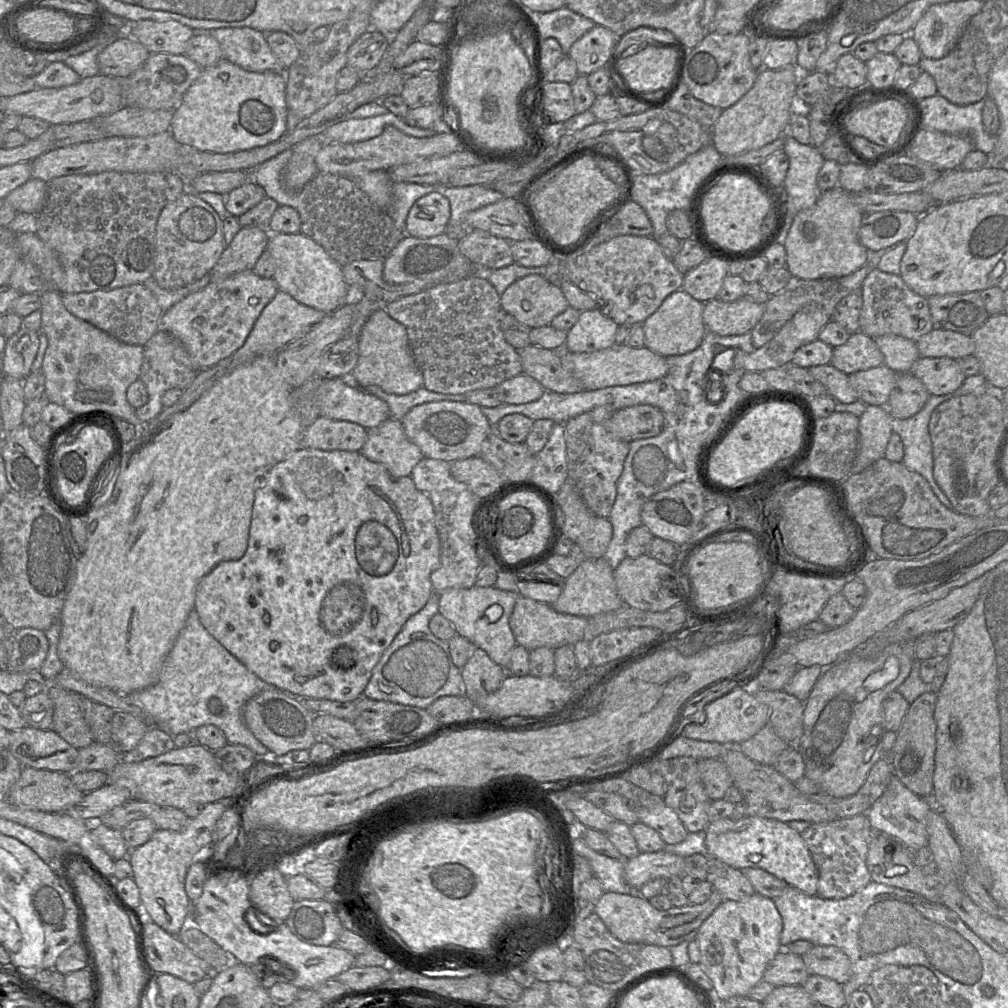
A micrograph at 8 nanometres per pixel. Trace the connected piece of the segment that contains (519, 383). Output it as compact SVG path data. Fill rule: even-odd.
M520 374L498 384L493 391L501 404L518 405L540 399L546 390L533 378Z

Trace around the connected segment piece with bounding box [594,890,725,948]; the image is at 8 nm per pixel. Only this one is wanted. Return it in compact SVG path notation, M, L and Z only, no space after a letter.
M712 890L709 899L702 904L688 904L659 911L642 896L604 892L595 905L594 913L602 920L610 933L620 941L669 948L686 940L694 940L701 924L724 901L719 892Z

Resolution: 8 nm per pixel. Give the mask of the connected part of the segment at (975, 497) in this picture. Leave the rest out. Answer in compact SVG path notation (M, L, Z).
M983 385L971 394L954 397L941 403L931 414L929 434L933 452L933 475L935 481L949 499L952 509L967 516L990 516L992 508L988 503L990 492L998 485L993 466L993 457L998 439L1004 427L1004 411L1000 393L1005 389L995 389Z

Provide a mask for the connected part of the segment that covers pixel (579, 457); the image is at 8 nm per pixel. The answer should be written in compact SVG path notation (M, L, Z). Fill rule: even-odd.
M599 406L563 424L567 458L566 483L573 484L588 510L602 518L609 516L614 504L617 480L623 471L630 444L614 438L606 429L606 423L614 412L610 406Z

